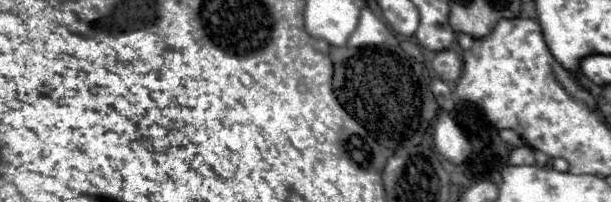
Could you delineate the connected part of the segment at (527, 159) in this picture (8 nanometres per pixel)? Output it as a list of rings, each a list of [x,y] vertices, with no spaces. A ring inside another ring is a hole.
[[[517,147],[517,149],[513,149],[511,163],[513,165],[533,165],[535,163],[535,155],[533,155],[531,147]]]

